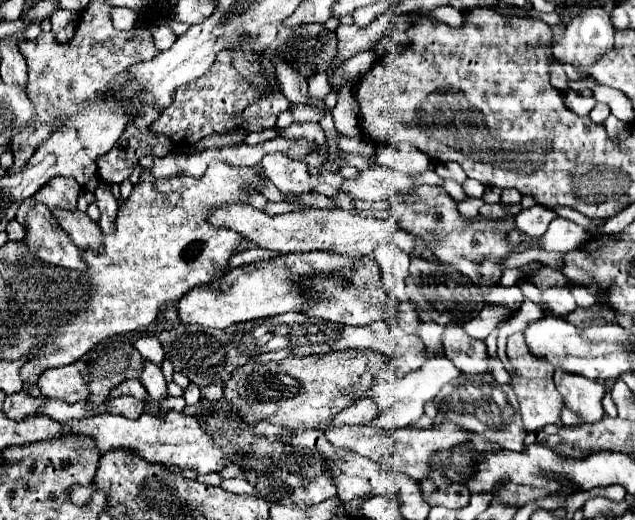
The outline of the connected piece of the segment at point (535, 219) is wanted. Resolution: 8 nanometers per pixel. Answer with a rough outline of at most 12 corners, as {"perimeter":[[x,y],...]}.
{"perimeter":[[534,205],[522,209],[516,227],[542,237],[556,213],[548,207]]}

